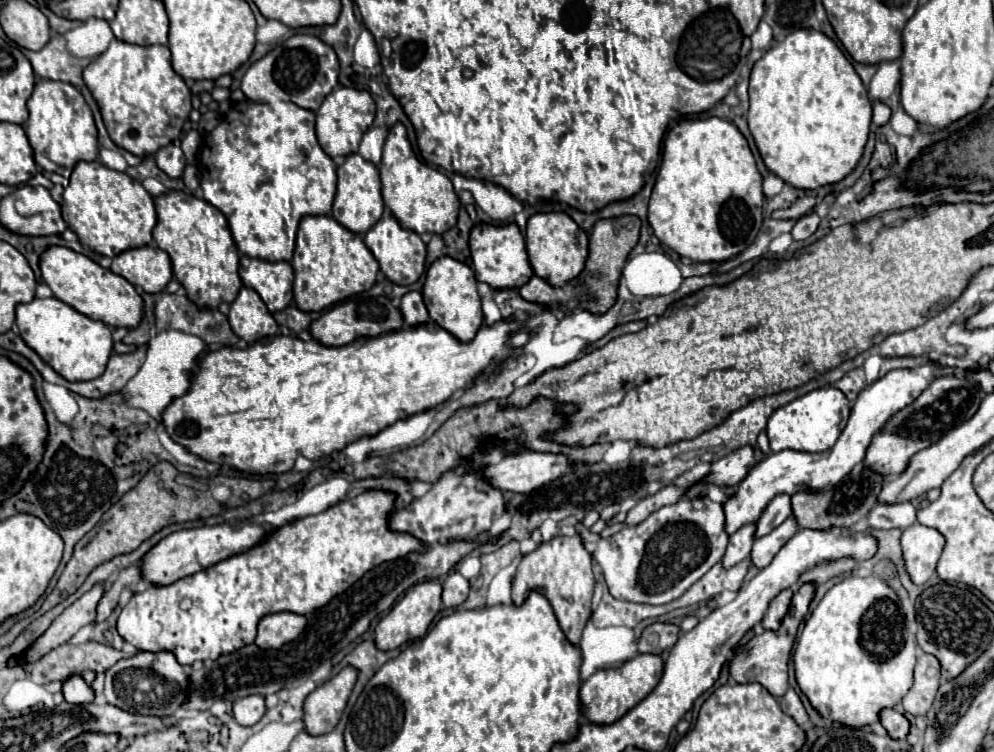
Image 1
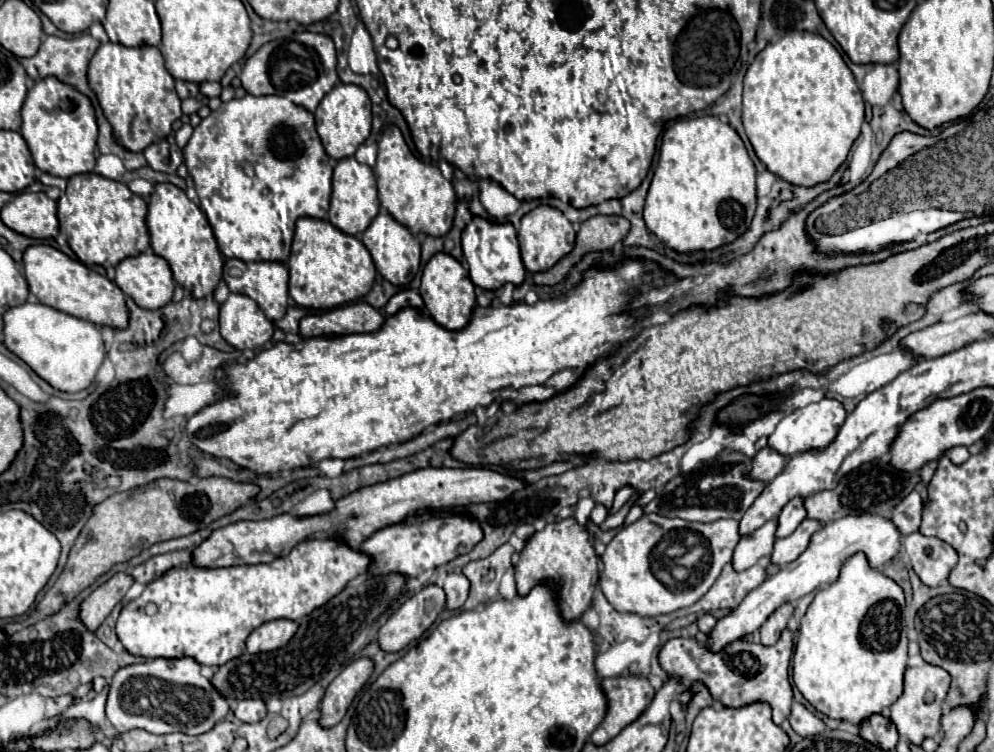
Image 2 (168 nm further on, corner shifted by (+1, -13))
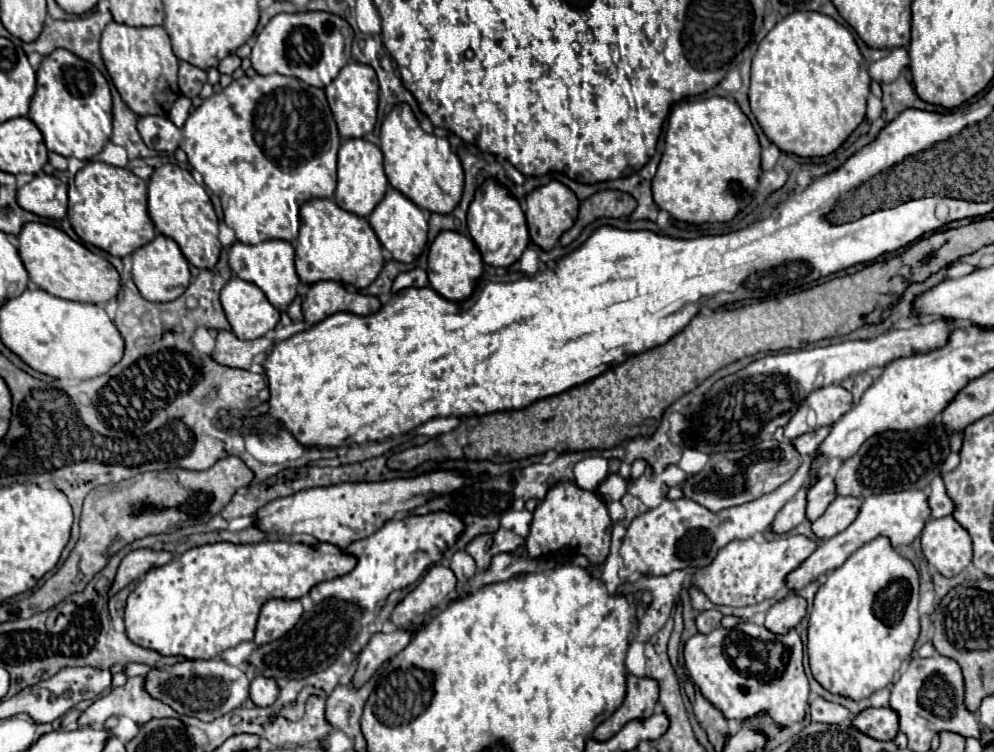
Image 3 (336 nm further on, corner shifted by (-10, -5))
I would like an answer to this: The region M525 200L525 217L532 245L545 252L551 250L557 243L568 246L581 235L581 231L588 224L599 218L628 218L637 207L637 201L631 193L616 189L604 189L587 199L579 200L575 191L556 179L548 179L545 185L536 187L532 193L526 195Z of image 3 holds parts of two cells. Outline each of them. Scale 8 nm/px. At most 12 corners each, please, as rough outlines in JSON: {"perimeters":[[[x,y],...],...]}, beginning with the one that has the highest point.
{"perimeters":[[[556,179],[526,195],[532,245],[545,252],[576,222],[581,200]],[[616,189],[581,200],[576,222],[560,236],[568,246],[593,221],[628,218],[637,201]]]}

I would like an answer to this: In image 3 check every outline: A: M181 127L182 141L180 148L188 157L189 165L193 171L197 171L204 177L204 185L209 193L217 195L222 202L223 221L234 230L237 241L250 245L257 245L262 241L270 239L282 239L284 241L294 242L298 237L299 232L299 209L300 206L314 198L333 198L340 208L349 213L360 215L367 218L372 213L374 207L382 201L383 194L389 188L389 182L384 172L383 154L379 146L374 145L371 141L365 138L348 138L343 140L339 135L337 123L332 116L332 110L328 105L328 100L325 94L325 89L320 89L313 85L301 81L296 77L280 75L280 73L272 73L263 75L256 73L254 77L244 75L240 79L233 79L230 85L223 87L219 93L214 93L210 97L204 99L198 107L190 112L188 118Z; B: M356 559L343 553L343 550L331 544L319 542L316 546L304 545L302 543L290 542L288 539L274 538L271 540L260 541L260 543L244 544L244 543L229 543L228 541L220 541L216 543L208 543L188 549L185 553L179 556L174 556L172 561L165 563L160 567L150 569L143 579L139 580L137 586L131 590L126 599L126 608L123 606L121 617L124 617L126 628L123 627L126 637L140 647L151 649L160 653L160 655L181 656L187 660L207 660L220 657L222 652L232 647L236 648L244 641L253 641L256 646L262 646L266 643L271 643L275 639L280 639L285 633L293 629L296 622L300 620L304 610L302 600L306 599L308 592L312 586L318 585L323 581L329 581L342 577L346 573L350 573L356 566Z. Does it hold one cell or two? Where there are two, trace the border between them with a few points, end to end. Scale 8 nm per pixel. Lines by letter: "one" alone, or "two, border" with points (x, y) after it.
A: two, border (343, 140), (336, 154), (336, 183), (333, 197)
B: two, border (302, 599), (269, 598), (259, 608), (253, 640)

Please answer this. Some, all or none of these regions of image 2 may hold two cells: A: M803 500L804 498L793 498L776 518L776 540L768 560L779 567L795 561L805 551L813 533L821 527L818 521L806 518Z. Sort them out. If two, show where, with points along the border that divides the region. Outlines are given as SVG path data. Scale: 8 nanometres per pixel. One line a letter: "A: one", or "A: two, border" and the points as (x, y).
A: two, border (806, 518), (788, 535), (776, 538)

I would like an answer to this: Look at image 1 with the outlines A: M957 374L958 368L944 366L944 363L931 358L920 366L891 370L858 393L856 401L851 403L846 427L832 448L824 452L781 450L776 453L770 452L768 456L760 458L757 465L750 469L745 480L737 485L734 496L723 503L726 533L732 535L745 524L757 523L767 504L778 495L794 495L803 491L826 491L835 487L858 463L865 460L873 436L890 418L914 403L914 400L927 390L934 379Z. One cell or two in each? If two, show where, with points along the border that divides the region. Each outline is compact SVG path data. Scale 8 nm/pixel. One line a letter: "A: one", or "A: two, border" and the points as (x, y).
A: one

